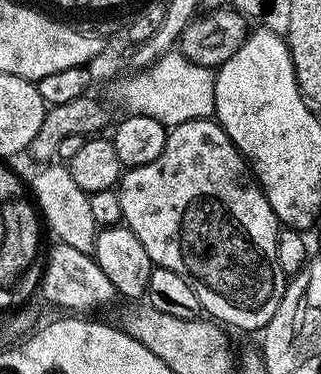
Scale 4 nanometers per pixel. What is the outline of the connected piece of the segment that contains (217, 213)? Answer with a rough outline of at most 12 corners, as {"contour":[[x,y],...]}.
{"contour":[[211,118],[126,169],[122,223],[223,326],[281,306],[281,225]]}

